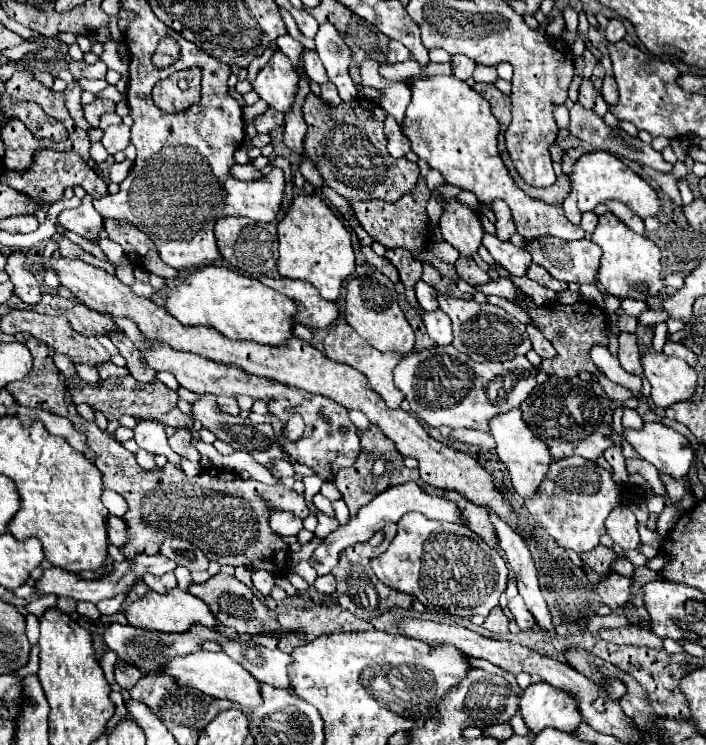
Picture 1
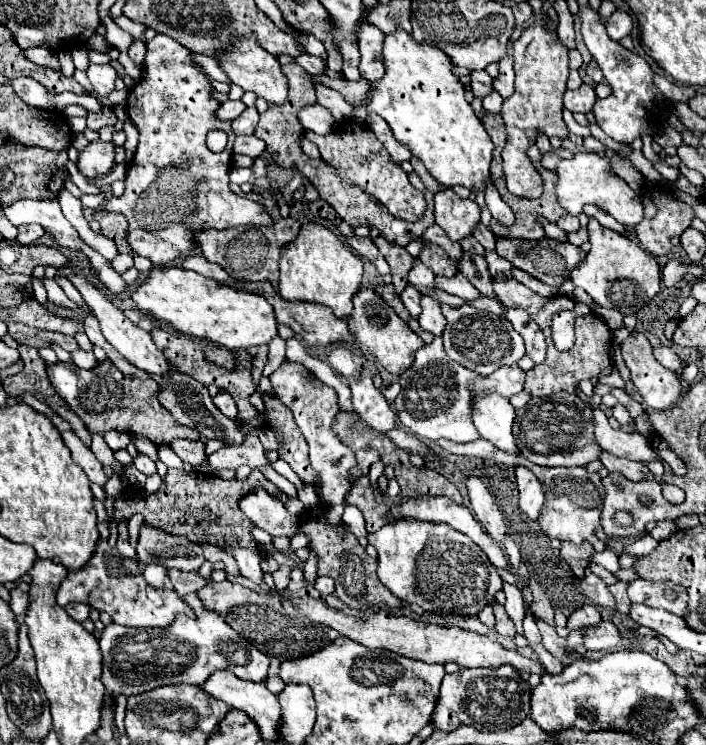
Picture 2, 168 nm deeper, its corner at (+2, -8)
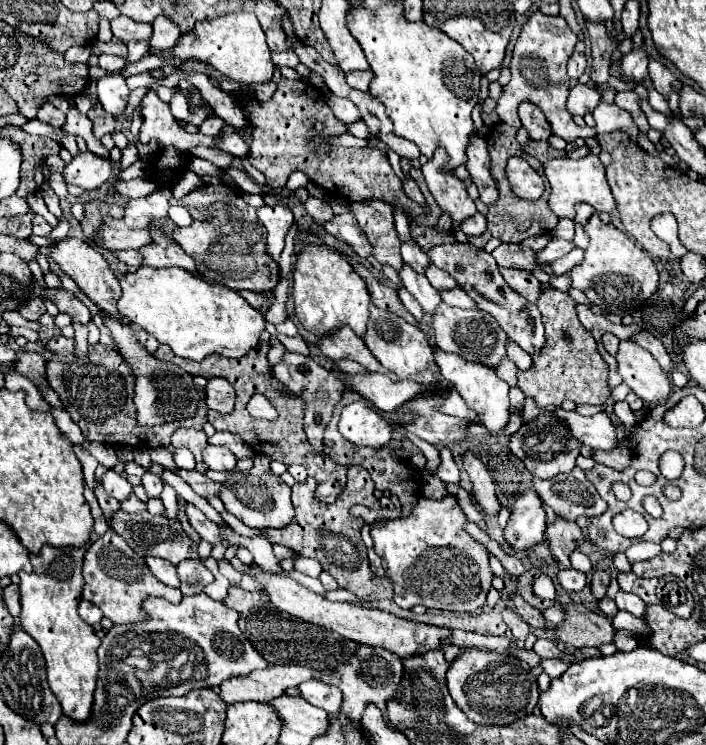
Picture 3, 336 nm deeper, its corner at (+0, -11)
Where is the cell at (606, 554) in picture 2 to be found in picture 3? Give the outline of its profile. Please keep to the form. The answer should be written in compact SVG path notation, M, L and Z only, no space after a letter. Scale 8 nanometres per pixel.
M574 551L574 555L570 557L570 565L572 565L576 571L582 571L582 573L586 573L586 575L592 571L590 559L588 559L584 553L580 553L580 551Z

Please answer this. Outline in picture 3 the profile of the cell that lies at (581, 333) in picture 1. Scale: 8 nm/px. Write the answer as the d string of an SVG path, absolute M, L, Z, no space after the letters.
M550 287L542 290L536 305L542 313L546 340L540 353L532 355L532 367L528 371L518 371L518 387L526 397L534 397L538 407L558 407L564 399L588 405L606 403L608 365L600 357L590 331L578 323L574 301L566 293Z

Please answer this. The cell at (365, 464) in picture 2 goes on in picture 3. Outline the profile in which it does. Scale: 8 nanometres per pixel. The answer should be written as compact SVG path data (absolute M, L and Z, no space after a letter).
M362 465L348 467L348 483L336 503L326 505L320 503L312 493L316 483L308 477L304 483L296 483L292 487L292 503L296 509L296 519L284 529L262 529L260 533L274 545L284 545L302 557L318 559L322 569L332 573L338 585L346 591L352 591L360 601L378 601L378 599L392 599L392 583L386 577L376 577L370 571L366 545L360 537L360 529L364 519L356 519L350 515L350 507L364 505L368 509L380 509L378 499L374 497L374 483L370 473Z

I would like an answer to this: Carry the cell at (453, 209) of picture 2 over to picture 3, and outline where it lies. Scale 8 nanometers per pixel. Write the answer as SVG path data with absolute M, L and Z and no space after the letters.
M438 147L434 151L434 157L426 165L422 165L422 173L432 197L436 199L442 211L448 211L452 215L454 229L458 229L460 223L476 211L476 205L468 197L464 183L454 173L444 175L446 161L448 161L448 155L444 155L444 147Z

